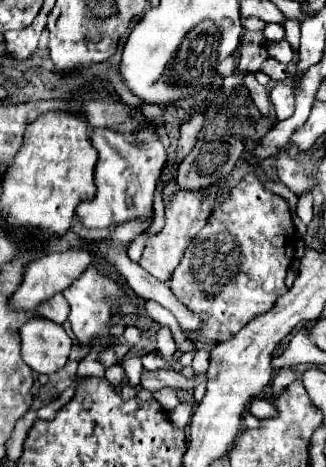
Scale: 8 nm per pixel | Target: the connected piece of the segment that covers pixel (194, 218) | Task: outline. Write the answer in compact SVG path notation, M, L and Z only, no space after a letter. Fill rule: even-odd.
M209 187L207 191L195 191L195 193L187 193L187 191L175 193L175 197L165 205L165 227L163 227L163 231L155 239L149 239L145 245L145 251L141 257L141 267L147 273L157 277L159 281L169 281L169 277L171 277L173 269L179 265L187 245L201 231L207 217L211 215L215 197L217 197L217 191L213 187ZM205 193L211 193L211 195L205 197Z

